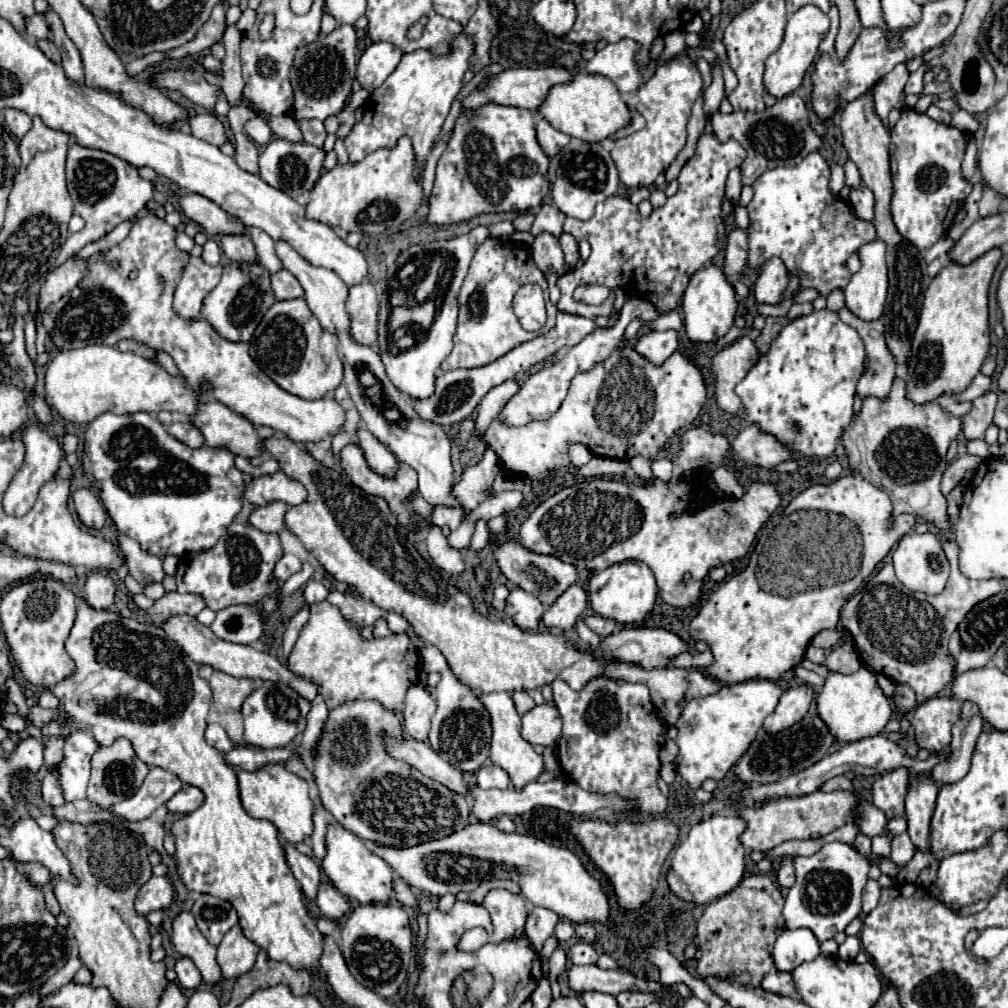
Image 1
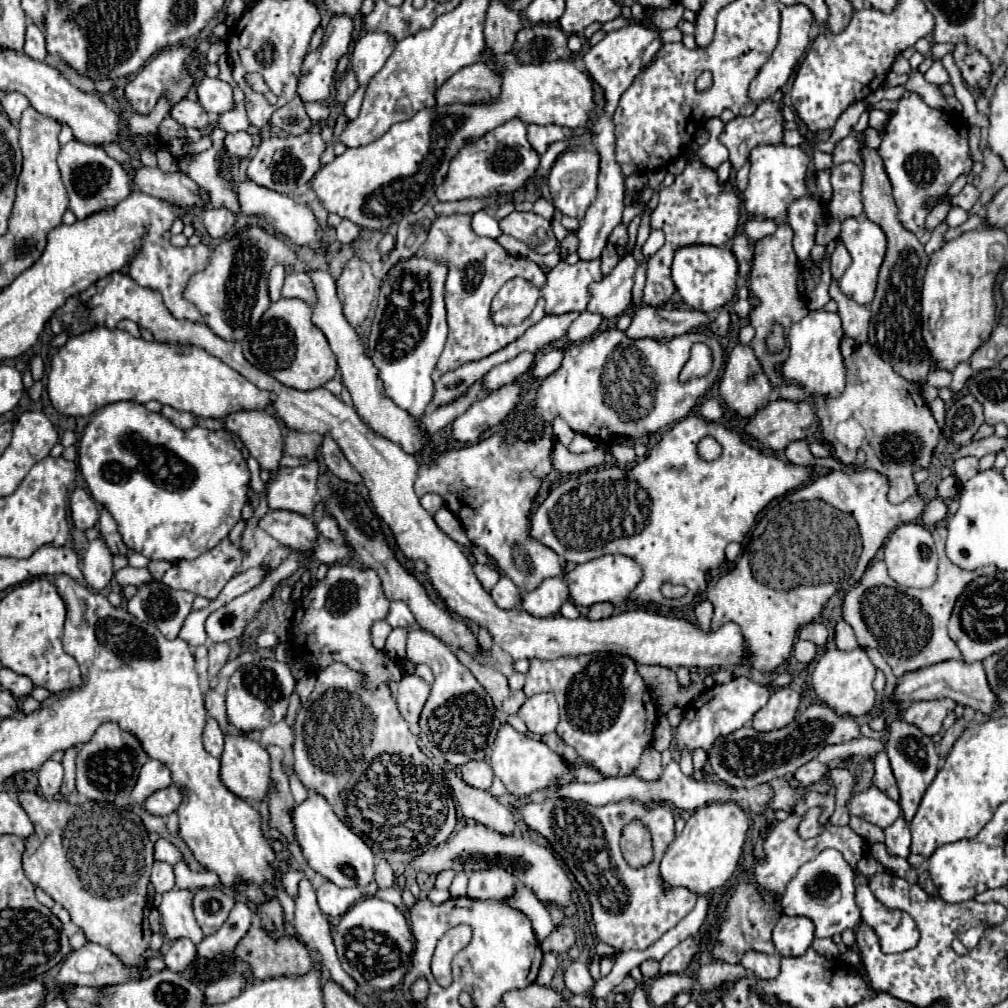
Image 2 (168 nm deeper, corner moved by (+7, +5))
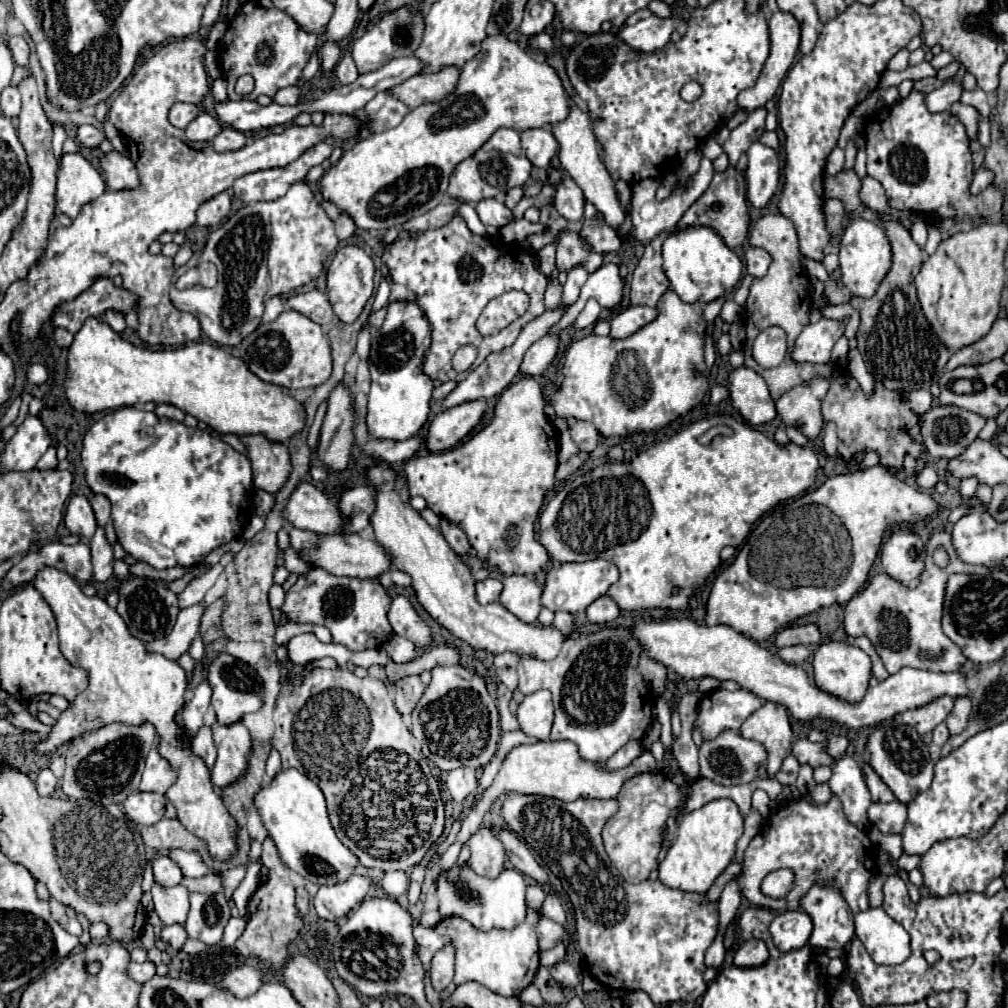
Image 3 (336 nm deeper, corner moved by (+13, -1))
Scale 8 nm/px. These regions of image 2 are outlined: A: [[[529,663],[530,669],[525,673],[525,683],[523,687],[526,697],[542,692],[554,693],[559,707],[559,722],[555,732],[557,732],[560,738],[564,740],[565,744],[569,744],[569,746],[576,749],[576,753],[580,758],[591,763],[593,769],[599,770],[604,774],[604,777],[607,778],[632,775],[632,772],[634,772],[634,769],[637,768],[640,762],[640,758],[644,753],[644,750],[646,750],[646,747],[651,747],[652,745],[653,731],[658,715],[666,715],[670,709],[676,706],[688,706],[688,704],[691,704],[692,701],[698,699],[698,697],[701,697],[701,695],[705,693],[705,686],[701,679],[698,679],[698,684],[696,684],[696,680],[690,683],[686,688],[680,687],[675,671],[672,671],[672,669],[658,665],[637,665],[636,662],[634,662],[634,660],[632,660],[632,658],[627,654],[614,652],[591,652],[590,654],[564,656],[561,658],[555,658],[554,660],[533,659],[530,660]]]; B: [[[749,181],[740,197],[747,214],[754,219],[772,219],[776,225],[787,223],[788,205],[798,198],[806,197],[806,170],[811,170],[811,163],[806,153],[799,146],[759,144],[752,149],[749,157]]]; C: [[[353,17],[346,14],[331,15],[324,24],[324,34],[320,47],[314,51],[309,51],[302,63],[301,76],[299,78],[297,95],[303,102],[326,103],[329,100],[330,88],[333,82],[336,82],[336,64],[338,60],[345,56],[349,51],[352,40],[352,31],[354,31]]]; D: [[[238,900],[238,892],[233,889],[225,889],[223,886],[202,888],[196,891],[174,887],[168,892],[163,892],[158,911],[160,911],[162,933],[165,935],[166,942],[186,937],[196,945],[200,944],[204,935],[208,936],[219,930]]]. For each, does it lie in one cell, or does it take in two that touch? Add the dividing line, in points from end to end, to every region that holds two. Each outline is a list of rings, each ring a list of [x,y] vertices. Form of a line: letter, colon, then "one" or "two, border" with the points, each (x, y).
A: two, border (638, 665), (637, 673), (643, 679), (658, 714)
B: one
C: one
D: two, border (193, 891), (192, 912), (195, 921), (205, 934)

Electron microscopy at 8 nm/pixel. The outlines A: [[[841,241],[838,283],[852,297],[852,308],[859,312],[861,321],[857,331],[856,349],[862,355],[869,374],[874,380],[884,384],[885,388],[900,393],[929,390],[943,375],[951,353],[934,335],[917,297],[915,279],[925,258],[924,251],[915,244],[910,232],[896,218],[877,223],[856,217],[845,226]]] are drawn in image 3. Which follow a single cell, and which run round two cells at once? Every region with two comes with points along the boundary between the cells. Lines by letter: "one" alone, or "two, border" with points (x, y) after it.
A: two, border (878, 224), (883, 228), (889, 241), (891, 257), (888, 271), (871, 296), (852, 299)

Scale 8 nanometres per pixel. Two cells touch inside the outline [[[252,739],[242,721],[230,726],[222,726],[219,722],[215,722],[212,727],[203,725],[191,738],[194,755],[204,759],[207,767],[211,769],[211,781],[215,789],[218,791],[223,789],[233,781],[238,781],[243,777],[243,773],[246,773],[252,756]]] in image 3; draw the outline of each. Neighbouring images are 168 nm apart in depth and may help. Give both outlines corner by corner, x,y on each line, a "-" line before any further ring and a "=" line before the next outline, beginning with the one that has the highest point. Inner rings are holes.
242,721
230,726
215,722
211,727
217,758
211,781
218,791
243,777
252,756
252,737
=
203,725
198,732
191,738
191,744
194,755
198,755
199,759
204,759
207,767
212,769
217,758
217,749
213,741
213,732
211,726

